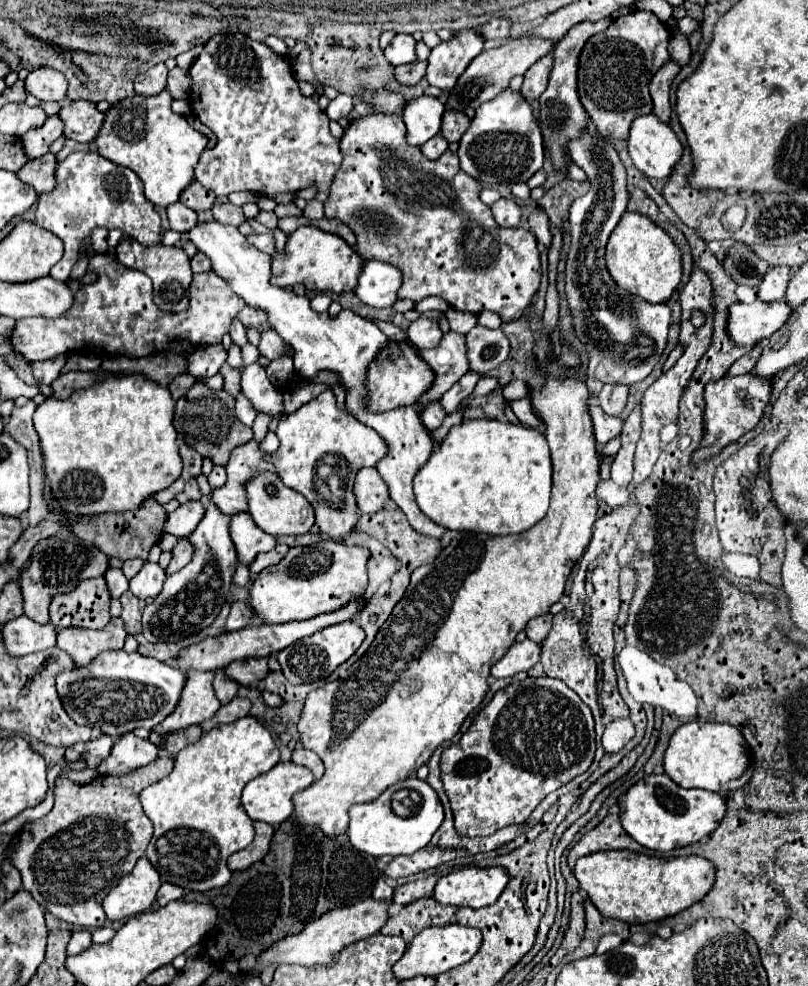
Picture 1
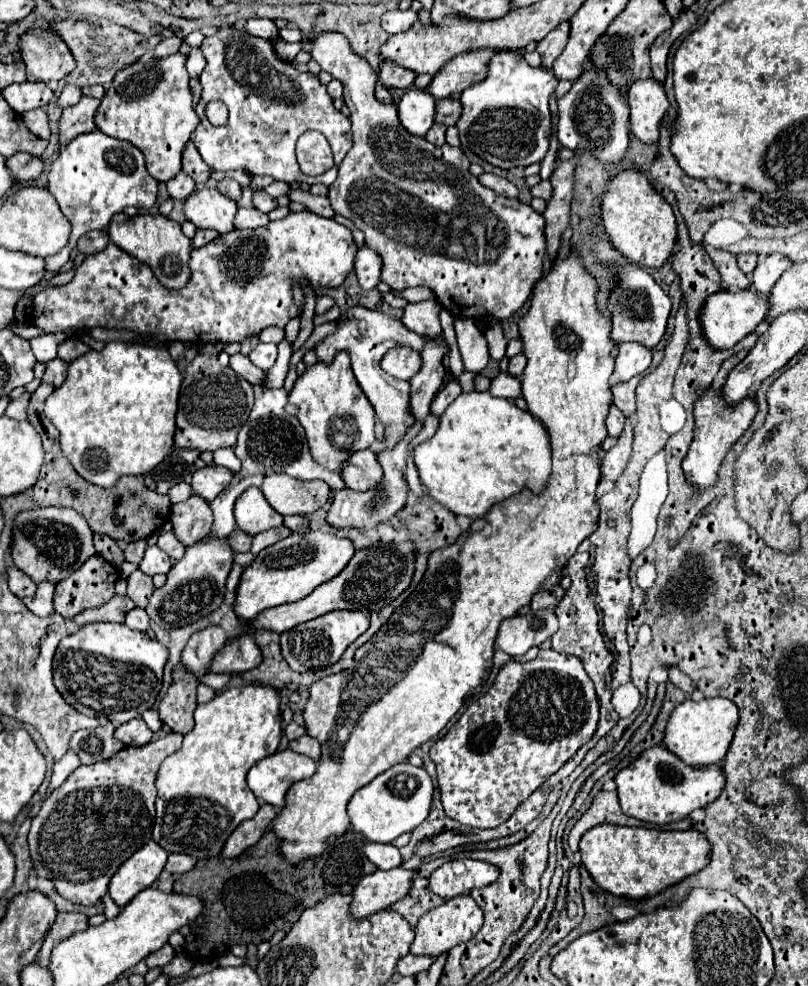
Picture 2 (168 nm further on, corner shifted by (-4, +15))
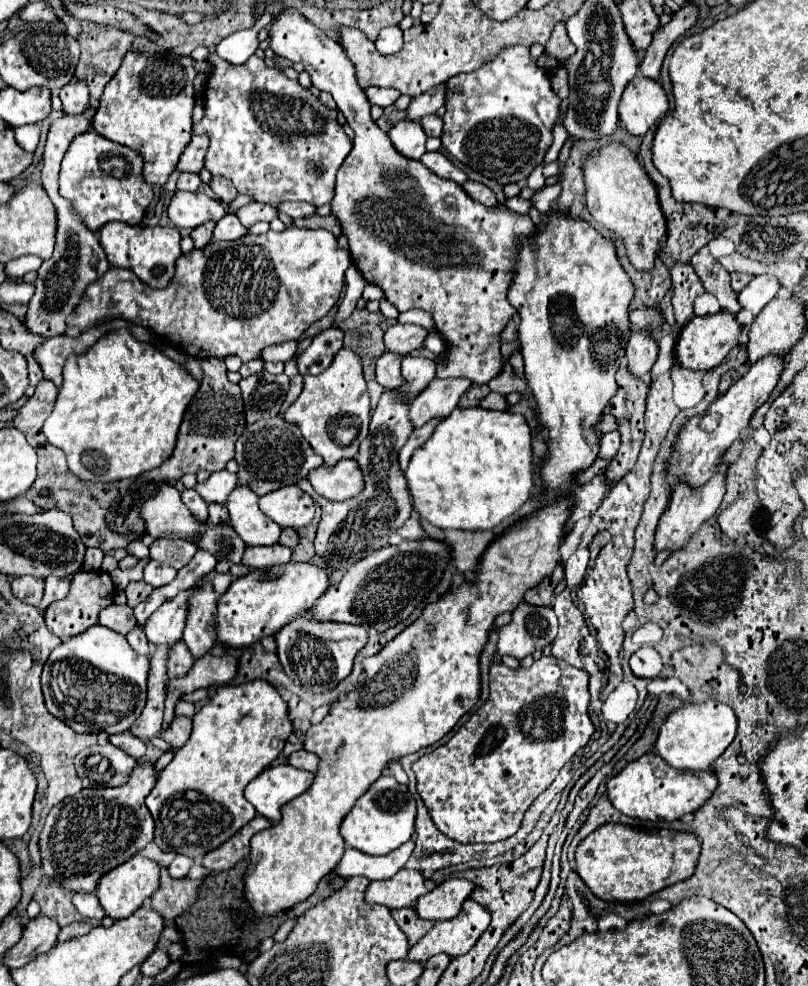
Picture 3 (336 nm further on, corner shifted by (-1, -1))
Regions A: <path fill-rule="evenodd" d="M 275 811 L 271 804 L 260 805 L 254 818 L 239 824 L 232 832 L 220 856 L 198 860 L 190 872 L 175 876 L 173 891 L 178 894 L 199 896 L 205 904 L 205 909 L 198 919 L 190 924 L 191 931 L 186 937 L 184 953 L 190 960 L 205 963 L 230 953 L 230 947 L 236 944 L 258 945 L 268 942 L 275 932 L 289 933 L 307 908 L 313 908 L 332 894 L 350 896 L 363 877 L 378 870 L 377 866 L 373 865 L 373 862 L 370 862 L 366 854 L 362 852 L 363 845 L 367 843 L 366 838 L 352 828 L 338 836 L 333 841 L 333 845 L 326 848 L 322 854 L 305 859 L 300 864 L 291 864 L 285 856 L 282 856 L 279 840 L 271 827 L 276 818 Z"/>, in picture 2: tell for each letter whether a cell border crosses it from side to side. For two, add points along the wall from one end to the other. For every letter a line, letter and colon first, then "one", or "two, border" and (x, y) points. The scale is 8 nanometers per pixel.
A: two, border (270, 825), (253, 845), (236, 857), (220, 856)

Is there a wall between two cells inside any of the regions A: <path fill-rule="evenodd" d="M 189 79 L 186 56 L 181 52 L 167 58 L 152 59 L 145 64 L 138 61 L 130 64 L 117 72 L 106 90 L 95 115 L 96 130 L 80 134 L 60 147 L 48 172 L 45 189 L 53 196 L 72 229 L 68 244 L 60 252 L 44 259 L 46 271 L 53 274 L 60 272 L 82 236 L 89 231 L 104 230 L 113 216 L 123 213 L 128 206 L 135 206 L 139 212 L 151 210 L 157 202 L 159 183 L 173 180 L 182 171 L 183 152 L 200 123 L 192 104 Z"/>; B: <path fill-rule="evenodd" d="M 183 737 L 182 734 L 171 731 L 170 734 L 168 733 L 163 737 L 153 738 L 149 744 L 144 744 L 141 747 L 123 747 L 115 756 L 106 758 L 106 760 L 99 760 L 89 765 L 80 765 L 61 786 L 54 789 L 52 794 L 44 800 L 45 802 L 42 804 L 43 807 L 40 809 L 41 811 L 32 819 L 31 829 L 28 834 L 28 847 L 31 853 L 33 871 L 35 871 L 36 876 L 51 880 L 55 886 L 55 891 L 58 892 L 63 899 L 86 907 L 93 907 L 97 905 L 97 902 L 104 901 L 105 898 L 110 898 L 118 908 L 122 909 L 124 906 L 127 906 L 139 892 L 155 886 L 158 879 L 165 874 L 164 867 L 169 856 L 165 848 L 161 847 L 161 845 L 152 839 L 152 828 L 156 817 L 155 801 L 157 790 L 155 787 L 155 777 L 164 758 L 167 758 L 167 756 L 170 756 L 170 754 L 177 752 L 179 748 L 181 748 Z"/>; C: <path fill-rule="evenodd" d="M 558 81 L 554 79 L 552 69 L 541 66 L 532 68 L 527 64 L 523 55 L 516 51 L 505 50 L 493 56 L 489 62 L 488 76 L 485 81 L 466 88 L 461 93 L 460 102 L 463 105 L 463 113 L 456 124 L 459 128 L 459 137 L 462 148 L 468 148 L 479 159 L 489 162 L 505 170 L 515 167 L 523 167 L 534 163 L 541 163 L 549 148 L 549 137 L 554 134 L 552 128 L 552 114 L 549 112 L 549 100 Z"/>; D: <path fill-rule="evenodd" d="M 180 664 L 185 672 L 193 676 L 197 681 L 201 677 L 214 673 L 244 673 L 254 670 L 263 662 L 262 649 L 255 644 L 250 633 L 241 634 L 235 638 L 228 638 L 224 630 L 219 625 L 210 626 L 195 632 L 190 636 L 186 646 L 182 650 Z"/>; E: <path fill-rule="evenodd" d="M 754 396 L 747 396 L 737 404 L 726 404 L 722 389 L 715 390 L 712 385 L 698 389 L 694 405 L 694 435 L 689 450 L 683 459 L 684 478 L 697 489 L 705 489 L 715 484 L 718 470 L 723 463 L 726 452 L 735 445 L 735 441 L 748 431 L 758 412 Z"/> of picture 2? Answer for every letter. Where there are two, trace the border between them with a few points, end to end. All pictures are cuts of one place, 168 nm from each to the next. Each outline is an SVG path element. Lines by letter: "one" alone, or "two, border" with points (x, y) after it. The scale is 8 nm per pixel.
A: two, border (96, 129), (98, 128), (107, 135), (132, 143), (142, 153), (147, 171), (159, 182)
B: two, border (151, 839), (137, 849), (114, 872), (108, 882), (107, 897)
C: one
D: two, border (229, 638), (212, 658), (209, 667), (210, 671)
E: one

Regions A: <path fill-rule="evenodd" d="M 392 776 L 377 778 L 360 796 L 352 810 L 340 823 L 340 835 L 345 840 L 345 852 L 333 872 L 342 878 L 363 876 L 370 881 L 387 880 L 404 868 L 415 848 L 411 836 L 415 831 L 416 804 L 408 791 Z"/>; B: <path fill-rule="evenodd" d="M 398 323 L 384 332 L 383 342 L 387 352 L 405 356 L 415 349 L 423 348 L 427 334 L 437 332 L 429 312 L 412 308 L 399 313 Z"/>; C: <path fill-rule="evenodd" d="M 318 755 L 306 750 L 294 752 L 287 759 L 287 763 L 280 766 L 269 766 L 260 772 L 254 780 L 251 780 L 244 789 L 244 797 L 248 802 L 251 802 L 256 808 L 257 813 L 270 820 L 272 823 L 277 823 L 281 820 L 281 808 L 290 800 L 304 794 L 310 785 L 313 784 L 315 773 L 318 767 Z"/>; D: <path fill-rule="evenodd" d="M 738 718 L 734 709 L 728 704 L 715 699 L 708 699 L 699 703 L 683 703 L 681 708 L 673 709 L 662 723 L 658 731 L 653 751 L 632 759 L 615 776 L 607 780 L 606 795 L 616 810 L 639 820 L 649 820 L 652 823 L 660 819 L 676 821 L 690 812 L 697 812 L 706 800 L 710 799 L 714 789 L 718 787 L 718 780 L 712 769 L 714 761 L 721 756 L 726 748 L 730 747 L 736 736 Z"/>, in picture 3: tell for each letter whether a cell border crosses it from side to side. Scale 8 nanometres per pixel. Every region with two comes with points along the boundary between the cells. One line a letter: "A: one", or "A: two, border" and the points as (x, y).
A: two, border (410, 839), (382, 855), (368, 854), (355, 847), (346, 846)
B: two, border (398, 323), (415, 323), (421, 325), (429, 332)
C: two, border (287, 763), (301, 768), (314, 773)
D: two, border (653, 751), (670, 765), (680, 769), (711, 768)

